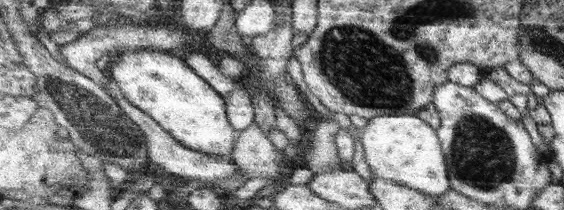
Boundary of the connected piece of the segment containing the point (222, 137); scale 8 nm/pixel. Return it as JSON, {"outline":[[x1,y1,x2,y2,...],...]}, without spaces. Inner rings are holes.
{"outline":[[137,48,125,50,119,60,110,63,110,76,122,90,125,98,151,115,169,134,185,147,211,155,230,158,235,149,239,132,231,124,227,114,226,98,213,89,184,59,171,55,167,50]]}

